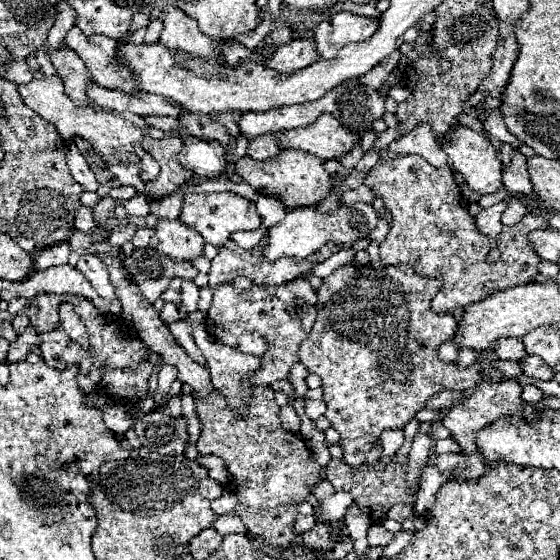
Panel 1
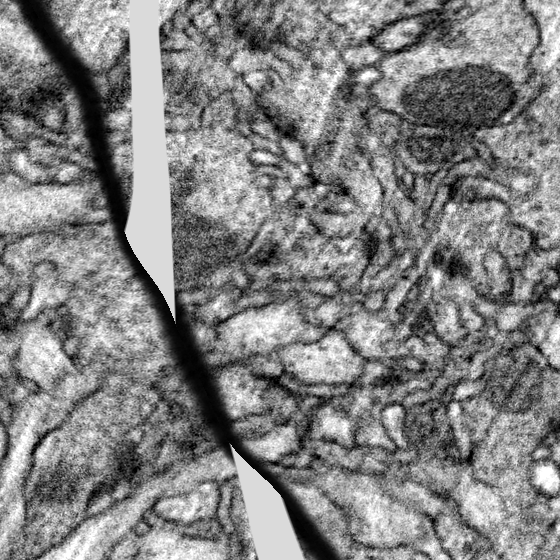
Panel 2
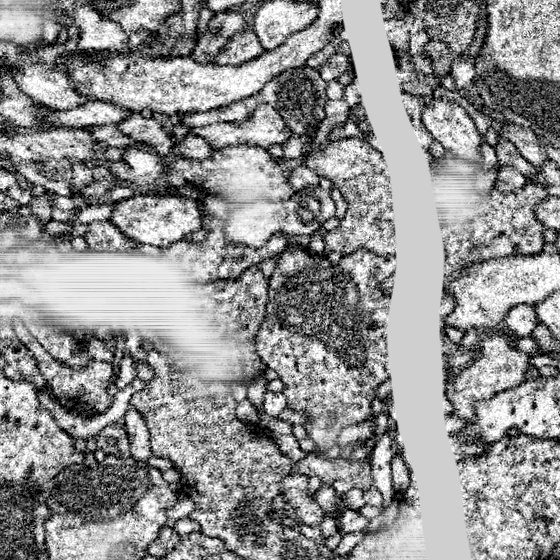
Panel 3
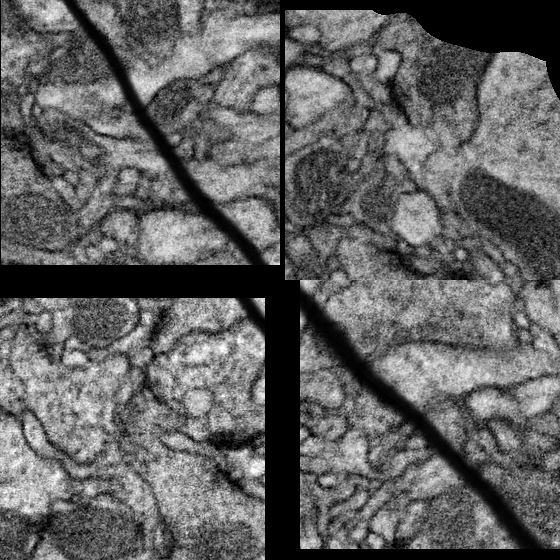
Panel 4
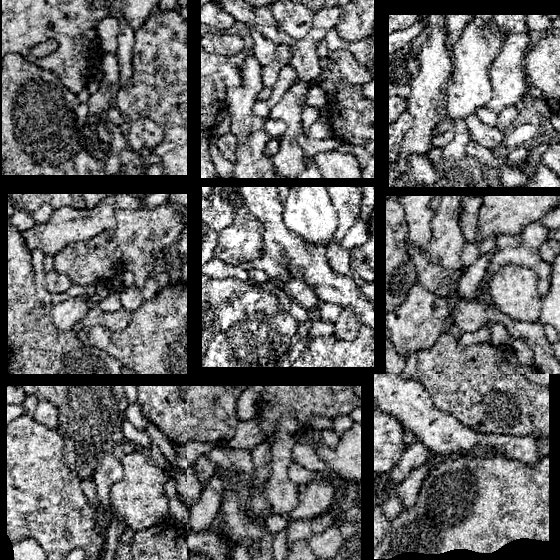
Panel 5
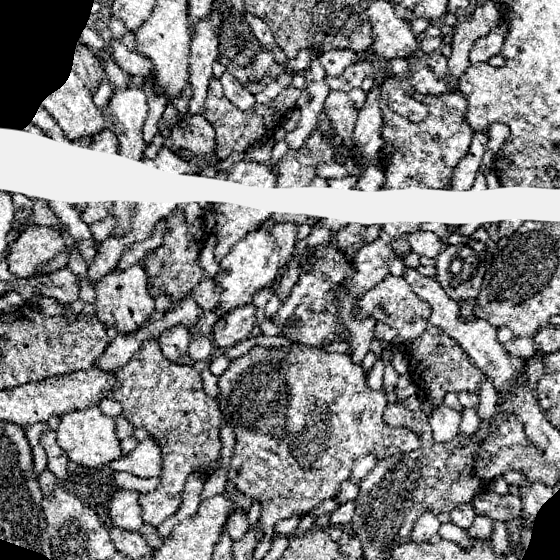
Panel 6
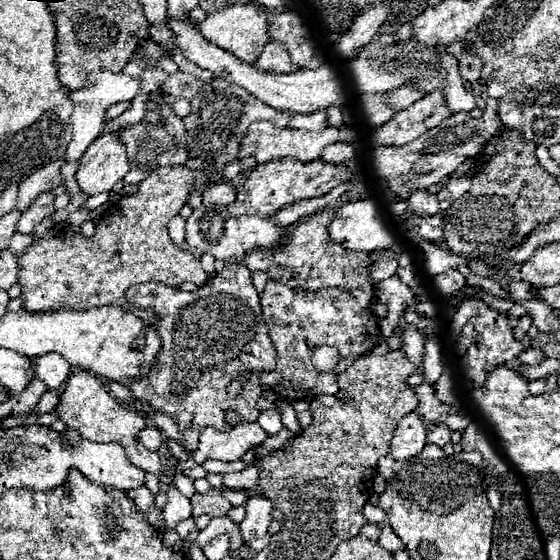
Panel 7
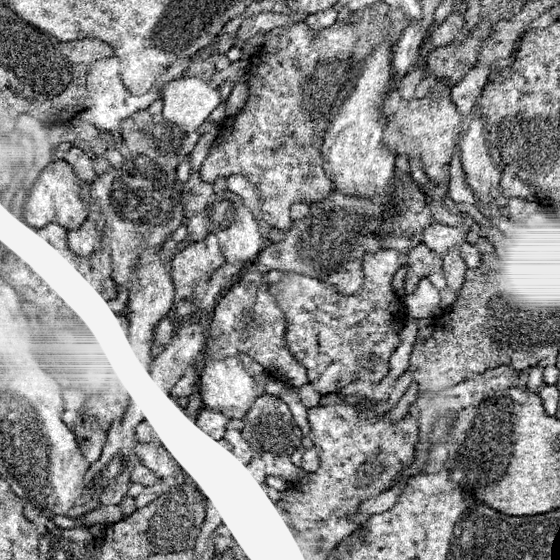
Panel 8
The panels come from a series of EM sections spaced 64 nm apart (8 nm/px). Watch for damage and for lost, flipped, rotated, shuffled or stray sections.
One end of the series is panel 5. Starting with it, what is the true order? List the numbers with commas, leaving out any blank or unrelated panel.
5, 6, 2, 1, 3, 7, 4, 8

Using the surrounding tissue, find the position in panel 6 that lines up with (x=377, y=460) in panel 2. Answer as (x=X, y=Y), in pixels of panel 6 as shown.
(x=199, y=87)

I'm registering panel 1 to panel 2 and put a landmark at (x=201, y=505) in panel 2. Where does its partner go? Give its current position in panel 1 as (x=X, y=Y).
(x=331, y=36)

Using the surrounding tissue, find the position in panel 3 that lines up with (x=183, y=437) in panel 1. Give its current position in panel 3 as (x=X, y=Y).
(x=138, y=441)

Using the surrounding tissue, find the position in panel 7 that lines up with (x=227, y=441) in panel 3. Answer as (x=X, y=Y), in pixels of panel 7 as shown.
(x=322, y=449)

